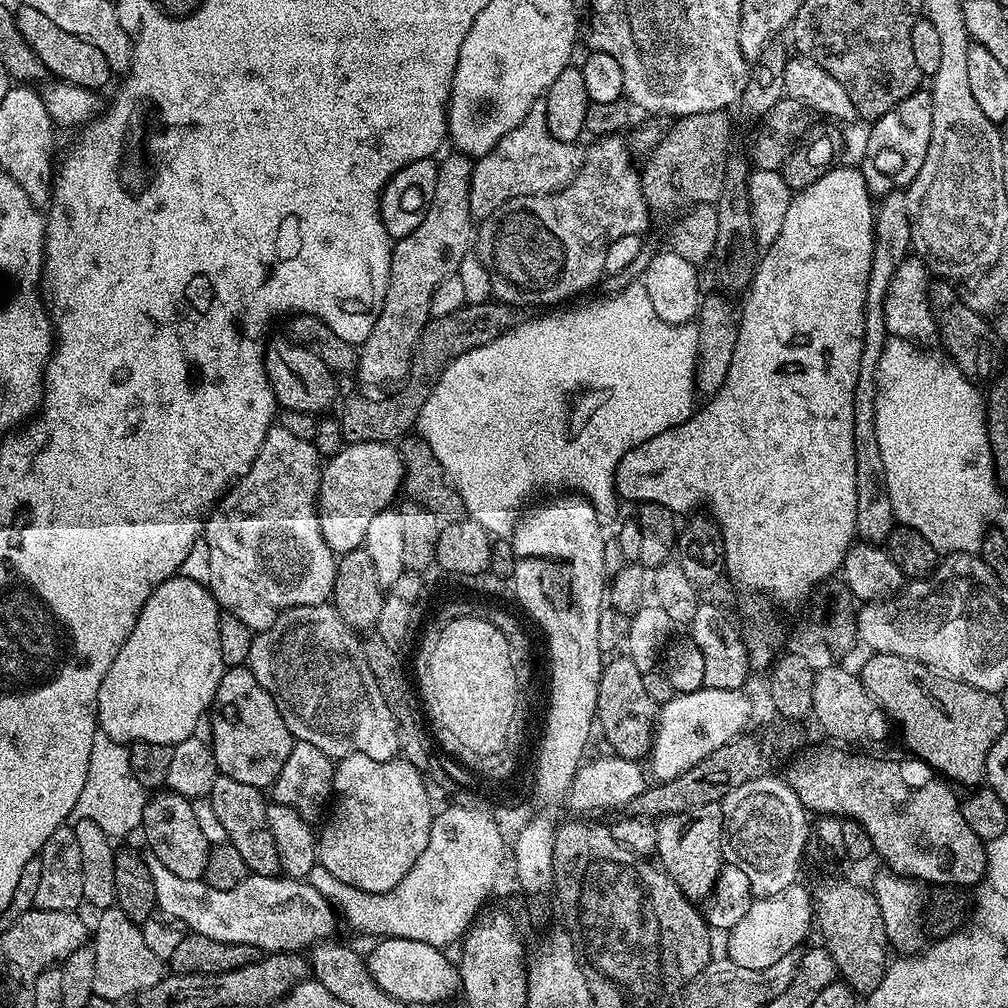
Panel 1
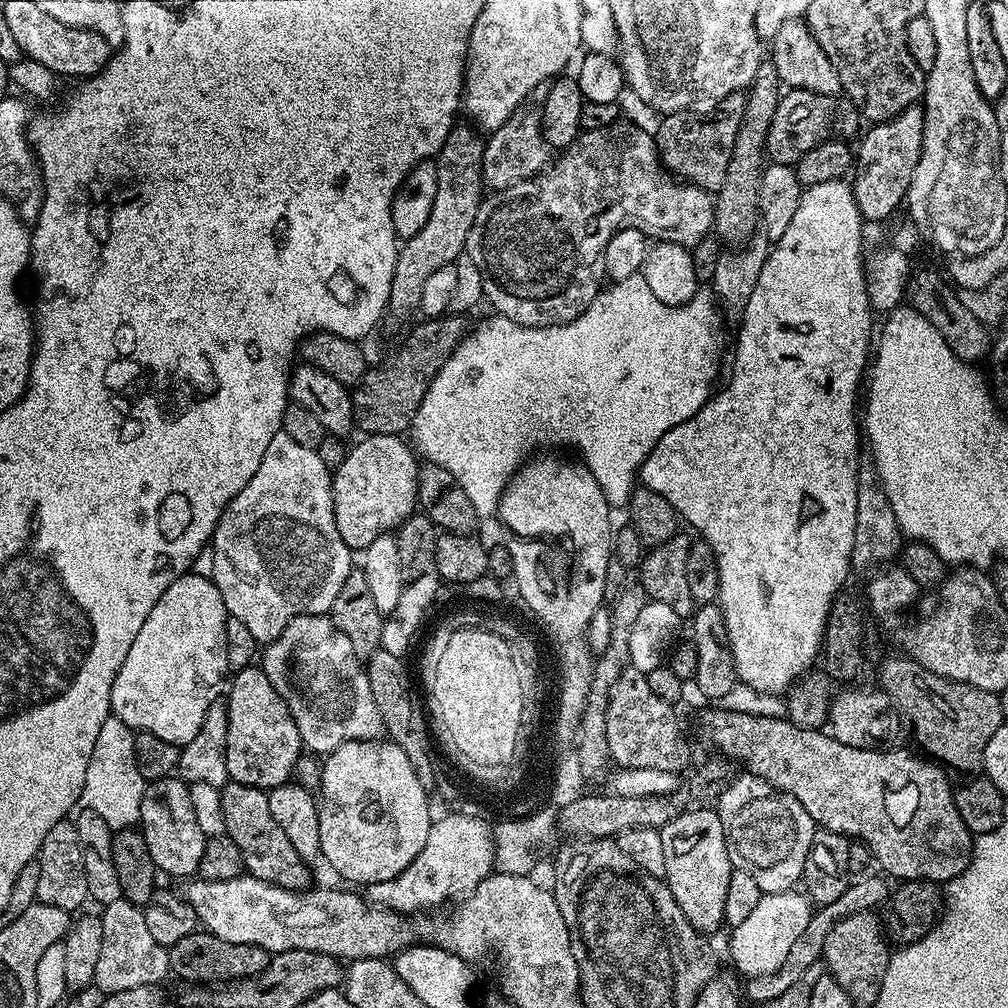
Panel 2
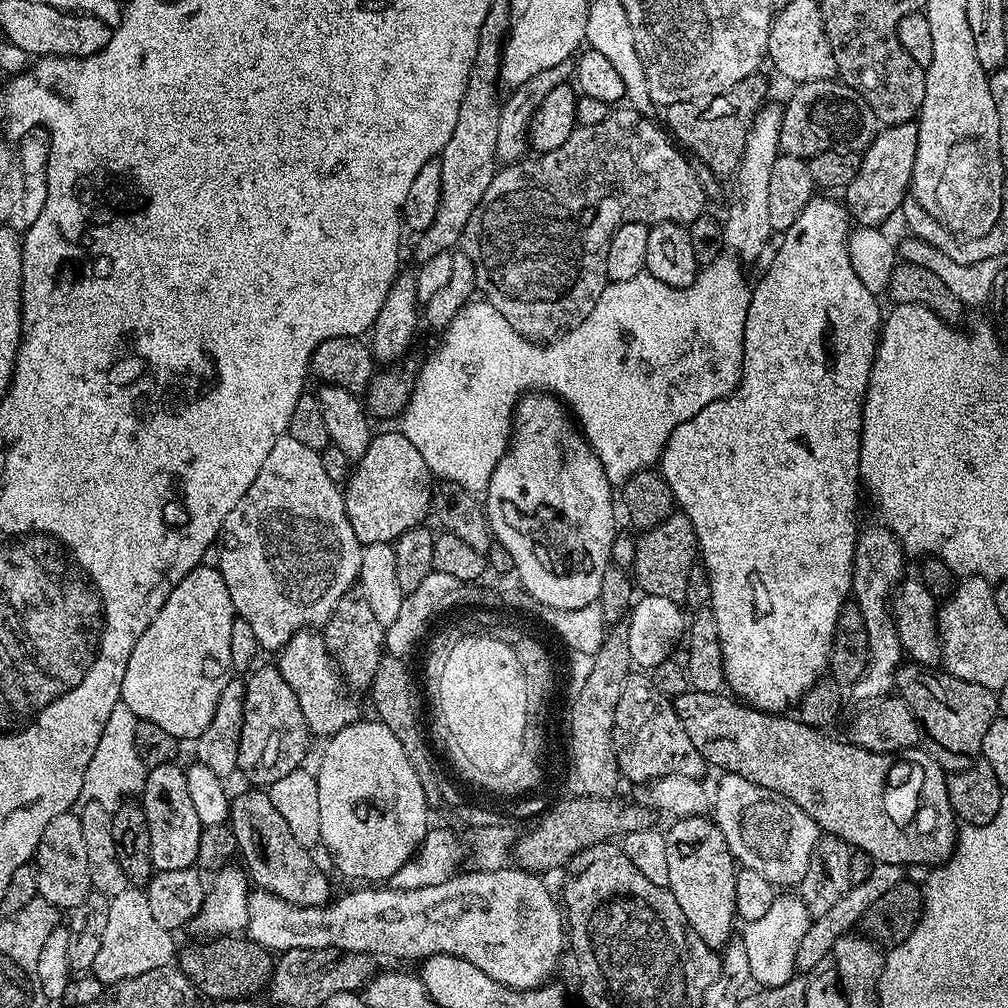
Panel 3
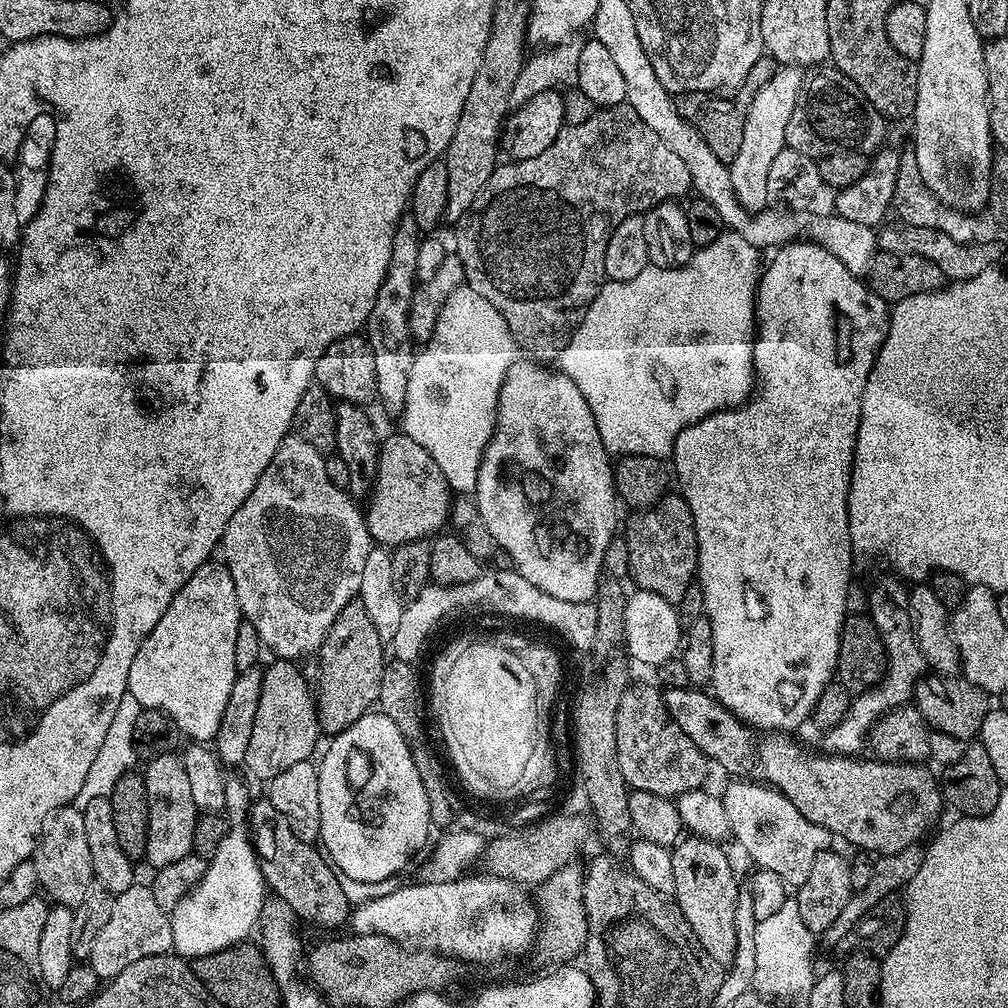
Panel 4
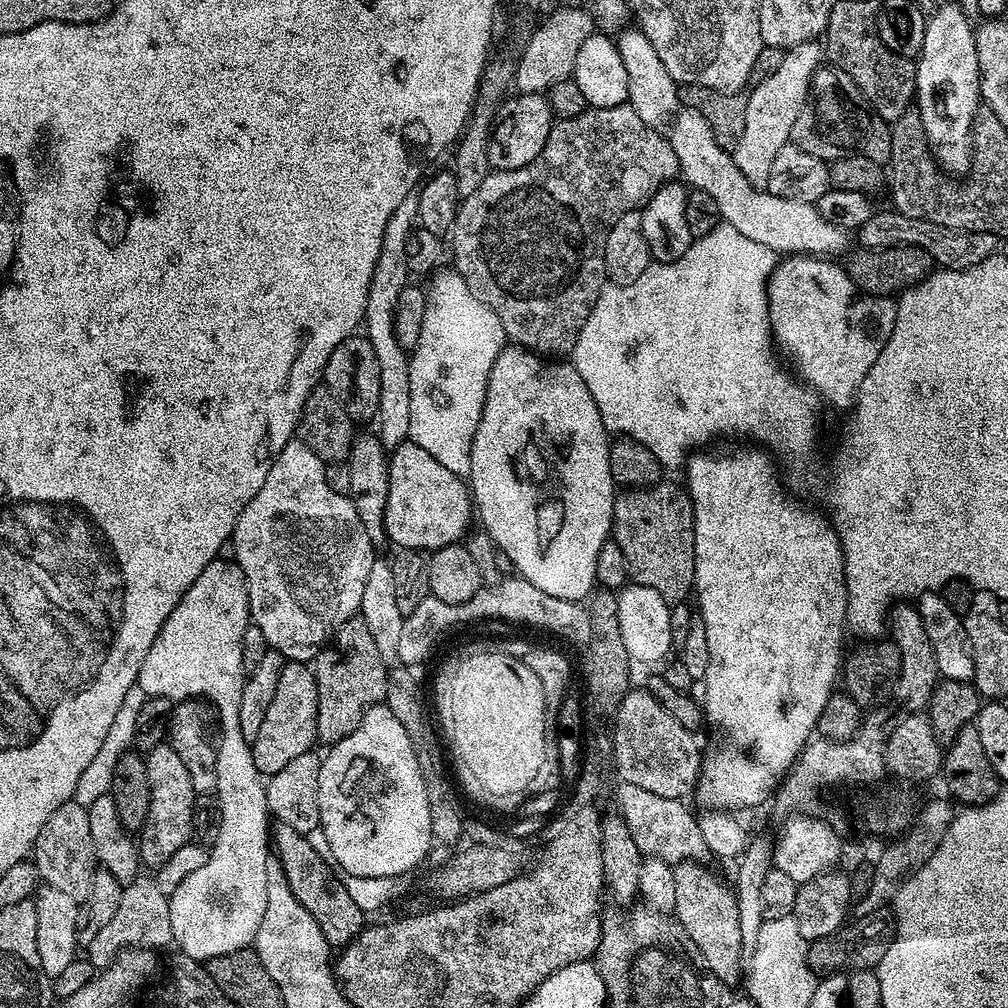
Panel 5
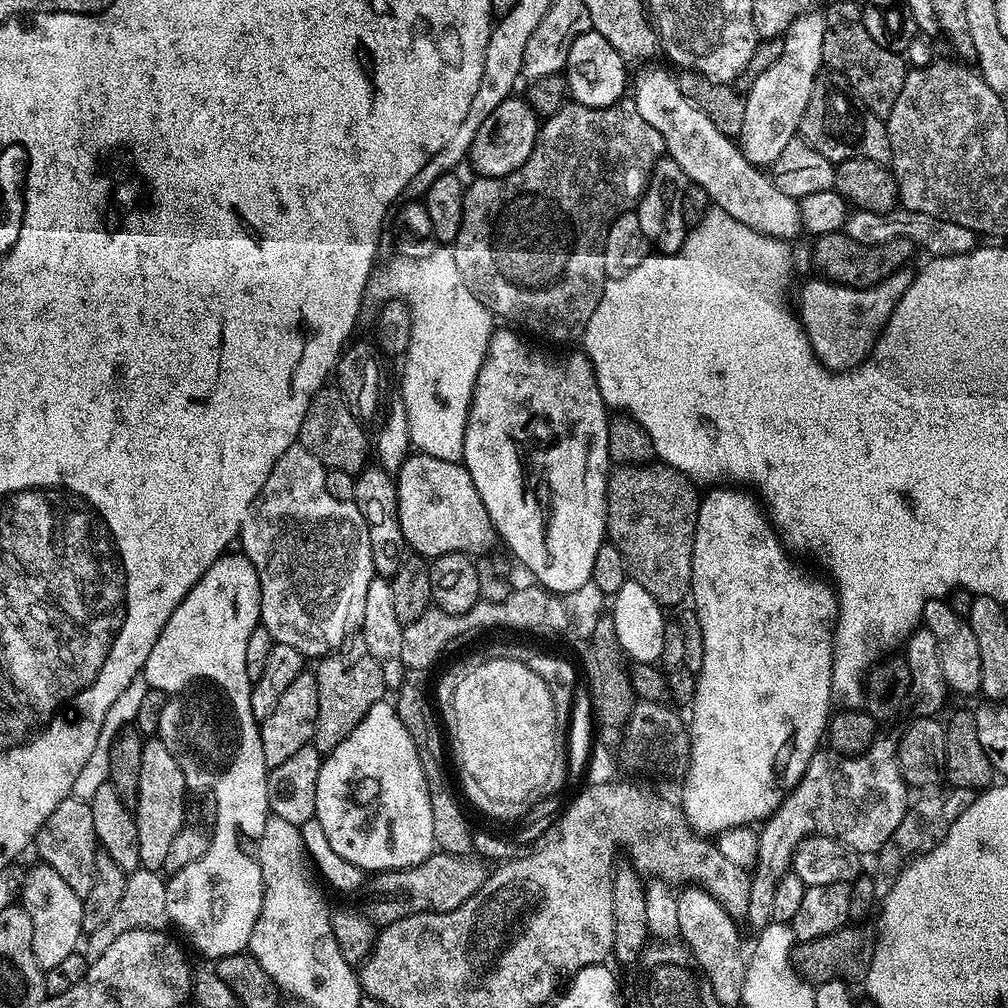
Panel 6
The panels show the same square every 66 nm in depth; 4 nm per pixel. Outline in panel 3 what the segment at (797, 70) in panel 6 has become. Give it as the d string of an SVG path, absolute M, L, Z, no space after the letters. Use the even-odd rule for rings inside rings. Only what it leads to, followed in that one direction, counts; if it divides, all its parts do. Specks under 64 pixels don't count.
M765 103L752 119L752 125L746 138L746 150L742 154L740 164L736 167L736 200L740 208L736 208L723 221L724 244L741 261L756 260L764 252L768 239L774 236L770 226L770 173L774 170L774 162L781 156L780 131L782 130L782 108L778 103Z

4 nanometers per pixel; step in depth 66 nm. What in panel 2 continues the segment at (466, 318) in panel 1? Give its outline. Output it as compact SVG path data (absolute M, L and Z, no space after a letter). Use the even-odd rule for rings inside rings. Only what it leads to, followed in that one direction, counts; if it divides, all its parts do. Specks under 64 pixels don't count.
M445 314L421 319L420 325L404 340L404 345L397 350L396 356L384 360L380 365L369 367L363 380L352 392L352 419L358 422L361 433L390 434L400 436L412 426L412 419L430 390L430 382L446 366L446 358L454 354L466 335L465 317L460 314Z

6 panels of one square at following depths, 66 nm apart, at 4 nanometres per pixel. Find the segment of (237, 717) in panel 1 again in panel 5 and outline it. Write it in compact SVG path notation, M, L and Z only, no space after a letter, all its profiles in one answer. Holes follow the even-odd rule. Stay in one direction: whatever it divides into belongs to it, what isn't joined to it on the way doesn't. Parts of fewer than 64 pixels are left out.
M285 663L282 674L278 674L278 690L274 690L274 698L270 698L270 706L266 706L266 714L259 722L258 734L250 743L254 766L258 766L261 776L278 774L298 754L313 751L317 743L318 682L315 671L307 663Z

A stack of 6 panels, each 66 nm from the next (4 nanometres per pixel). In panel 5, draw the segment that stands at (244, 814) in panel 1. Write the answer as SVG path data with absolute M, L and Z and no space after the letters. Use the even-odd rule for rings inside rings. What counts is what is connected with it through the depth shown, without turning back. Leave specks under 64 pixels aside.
M277 823L271 829L270 840L275 851L276 848L280 851L278 853L280 868L284 871L286 882L290 890L294 890L294 896L298 898L298 902L302 902L302 906L306 906L306 910L314 914L314 922L318 922L322 934L328 939L333 949L345 948L353 938L364 931L366 913L347 894L346 886L343 885L337 869L324 861L310 846L307 835L294 830L294 826Z

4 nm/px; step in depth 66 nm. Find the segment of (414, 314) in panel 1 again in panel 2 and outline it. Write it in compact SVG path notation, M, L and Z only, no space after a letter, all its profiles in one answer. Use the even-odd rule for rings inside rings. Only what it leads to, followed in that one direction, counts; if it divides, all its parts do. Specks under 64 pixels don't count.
M453 127L452 133L440 147L434 163L438 170L438 198L434 198L434 207L426 226L418 230L408 240L400 244L398 262L394 266L392 289L388 299L388 312L396 316L408 316L420 307L422 286L426 278L442 266L455 264L459 256L465 255L466 238L470 238L470 226L480 209L480 201L486 195L484 183L484 146L479 131L471 132L468 128Z

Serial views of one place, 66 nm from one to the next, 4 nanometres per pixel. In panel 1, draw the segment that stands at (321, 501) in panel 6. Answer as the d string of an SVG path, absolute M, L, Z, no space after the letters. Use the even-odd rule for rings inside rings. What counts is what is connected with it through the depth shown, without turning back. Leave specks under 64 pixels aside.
M273 426L266 434L262 446L258 450L258 458L254 458L254 462L250 466L248 473L242 479L236 481L220 497L220 503L212 509L208 519L204 522L202 538L210 548L210 580L206 587L227 615L246 622L246 626L252 629L253 633L265 632L282 613L294 606L314 606L315 604L329 603L332 587L334 586L334 578L336 577L336 561L338 556L337 553L330 550L326 538L322 538L322 530L320 529L318 497L320 494L321 464L322 457L316 452L316 447L312 444L311 440L303 441L300 438L294 438L289 430Z

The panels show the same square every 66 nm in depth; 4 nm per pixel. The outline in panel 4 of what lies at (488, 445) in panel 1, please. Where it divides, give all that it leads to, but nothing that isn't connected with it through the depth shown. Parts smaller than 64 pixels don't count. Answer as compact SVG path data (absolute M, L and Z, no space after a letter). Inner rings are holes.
M724 230L716 241L693 251L688 264L680 268L657 268L649 266L638 274L638 278L629 280L605 279L598 290L590 310L576 327L576 333L558 354L559 371L565 372L576 383L578 390L586 398L590 410L594 414L594 422L598 422L598 434L604 443L604 449L613 457L621 456L659 456L668 458L672 455L672 447L676 436L686 426L706 418L712 412L721 412L724 408L735 408L743 404L754 391L754 373L752 371L752 342L756 331L756 286L762 271L761 253L746 238L731 230ZM461 286L446 298L438 314L434 334L421 348L415 353L413 369L410 370L402 413L402 431L405 436L414 438L414 442L418 442L418 446L422 446L422 450L426 450L430 458L434 458L434 462L438 462L438 470L442 470L453 493L475 493L480 458L496 428L500 387L510 366L518 359L516 339L510 334L502 314L498 314L498 310L494 310L494 306L490 306L490 302L486 302L486 298L478 294L478 290Z

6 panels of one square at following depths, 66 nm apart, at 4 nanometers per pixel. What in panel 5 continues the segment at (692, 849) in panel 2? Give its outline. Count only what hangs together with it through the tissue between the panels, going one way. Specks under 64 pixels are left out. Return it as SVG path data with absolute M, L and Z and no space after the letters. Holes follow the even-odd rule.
M683 861L674 867L674 913L676 921L690 934L694 946L706 958L706 966L728 986L742 976L742 961L746 953L742 946L742 930L738 927L738 902L736 893L728 888L703 863Z

